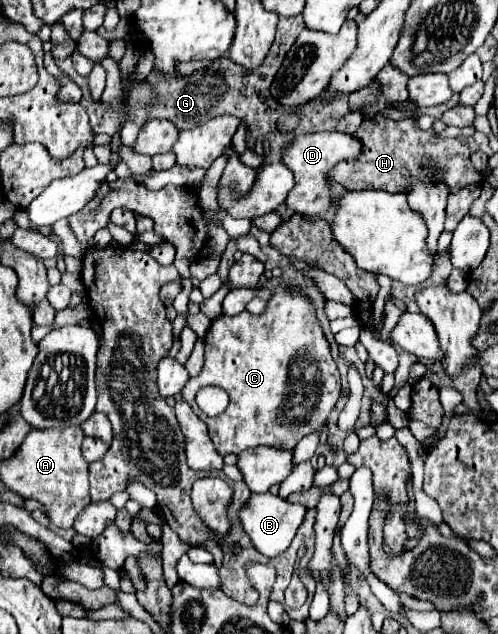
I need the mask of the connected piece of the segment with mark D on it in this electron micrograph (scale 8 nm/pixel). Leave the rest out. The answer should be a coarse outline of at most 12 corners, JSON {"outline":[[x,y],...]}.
{"outline":[[339,131],[289,141],[281,161],[295,175],[285,205],[315,217],[331,207],[327,173],[361,155]]}

